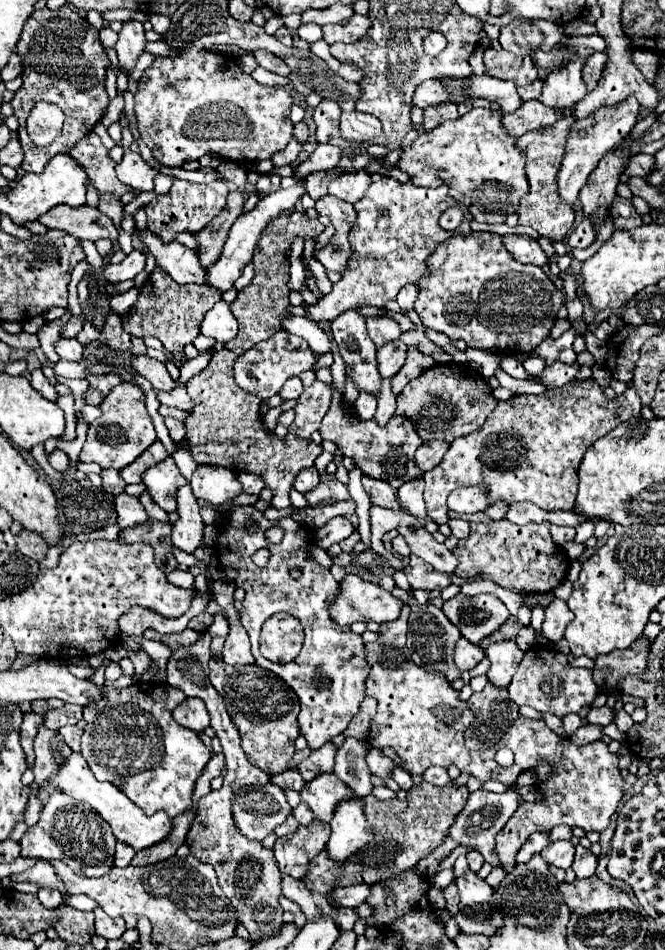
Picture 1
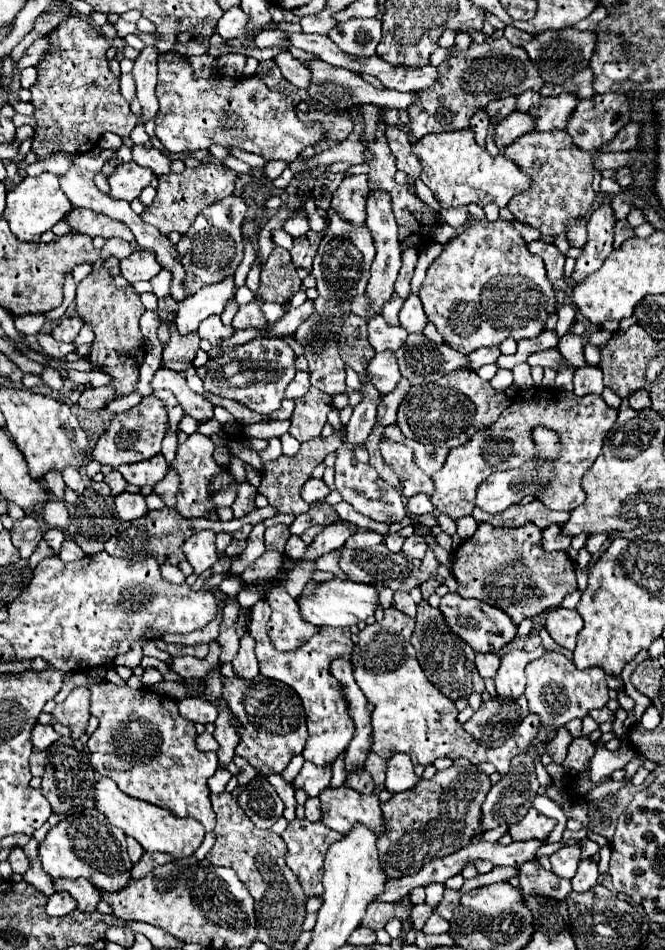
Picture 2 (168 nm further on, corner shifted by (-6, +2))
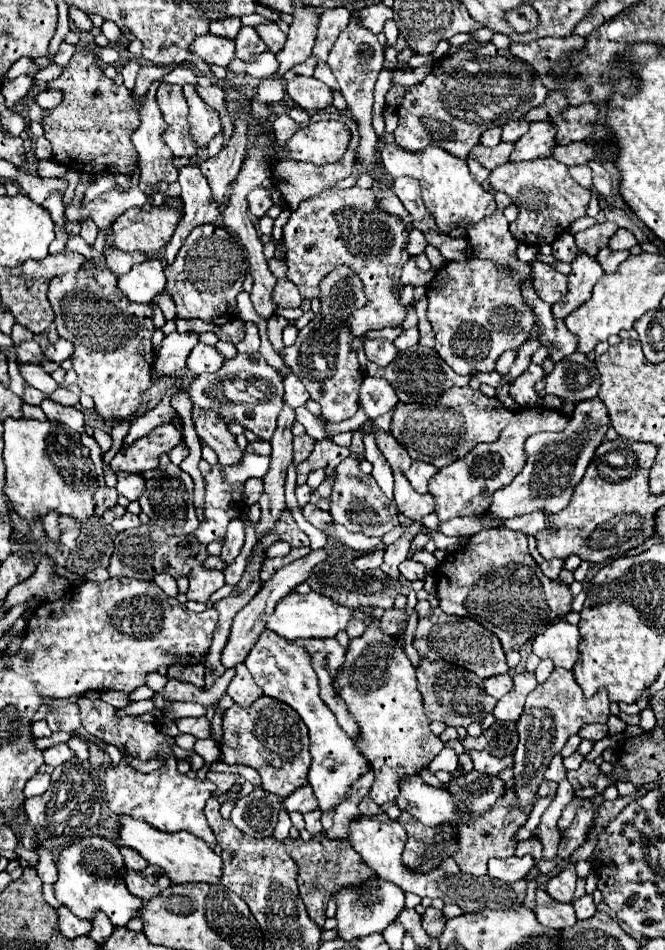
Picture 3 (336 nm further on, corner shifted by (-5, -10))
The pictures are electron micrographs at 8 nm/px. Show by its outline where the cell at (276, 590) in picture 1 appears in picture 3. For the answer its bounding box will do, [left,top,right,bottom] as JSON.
[246,630,368,810]

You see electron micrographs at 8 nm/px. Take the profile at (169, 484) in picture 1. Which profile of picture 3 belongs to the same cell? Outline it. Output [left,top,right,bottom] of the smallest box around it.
[194,452,270,544]

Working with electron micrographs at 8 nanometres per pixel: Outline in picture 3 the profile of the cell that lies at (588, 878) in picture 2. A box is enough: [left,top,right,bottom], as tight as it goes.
[574,894,596,918]

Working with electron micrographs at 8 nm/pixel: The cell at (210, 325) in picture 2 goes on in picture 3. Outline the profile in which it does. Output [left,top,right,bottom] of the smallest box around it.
[188,344,224,374]

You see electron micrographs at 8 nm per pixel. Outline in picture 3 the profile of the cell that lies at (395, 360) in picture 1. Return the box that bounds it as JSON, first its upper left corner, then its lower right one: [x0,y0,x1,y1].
[358,376,398,418]

